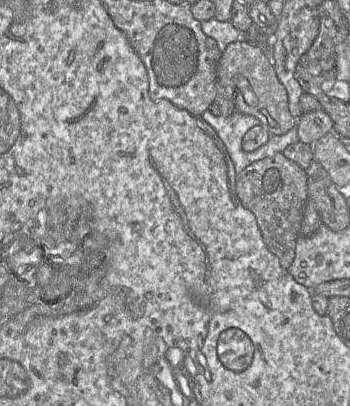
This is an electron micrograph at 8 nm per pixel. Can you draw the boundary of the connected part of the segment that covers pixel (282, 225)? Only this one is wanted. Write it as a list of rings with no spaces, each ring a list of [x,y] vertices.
[[[282,153],[264,158],[236,174],[236,193],[242,205],[256,217],[263,241],[268,250],[288,270],[295,258],[297,239],[308,201],[306,171]]]

